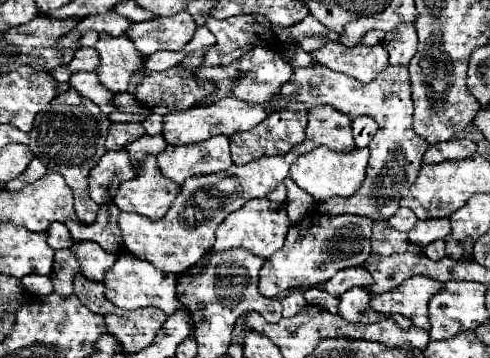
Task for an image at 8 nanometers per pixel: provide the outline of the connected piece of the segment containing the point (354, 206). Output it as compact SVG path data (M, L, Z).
M314 64L310 68L296 68L292 78L282 86L280 92L288 102L304 102L306 110L312 110L320 104L330 104L340 112L346 112L352 118L358 116L372 116L380 130L368 144L370 148L370 162L366 168L366 178L362 186L348 198L330 198L320 202L324 208L324 216L338 216L338 214L360 214L374 220L388 220L396 214L400 198L408 194L408 188L416 180L416 174L422 166L422 158L430 148L414 130L412 130L412 98L410 98L410 74L404 66L388 66L376 80L362 84L346 74L332 72L326 66Z

